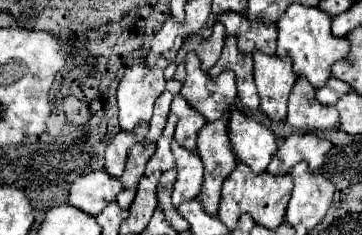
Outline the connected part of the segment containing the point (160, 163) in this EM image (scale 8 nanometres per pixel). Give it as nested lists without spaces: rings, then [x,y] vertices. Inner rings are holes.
[[[170,114],[168,122],[166,122],[166,128],[162,132],[162,138],[156,144],[156,154],[146,164],[146,176],[150,176],[156,170],[166,172],[166,170],[174,168],[174,156],[170,152],[170,142],[172,142],[172,136],[174,136],[174,126],[176,126],[176,118],[174,118],[174,114]]]

